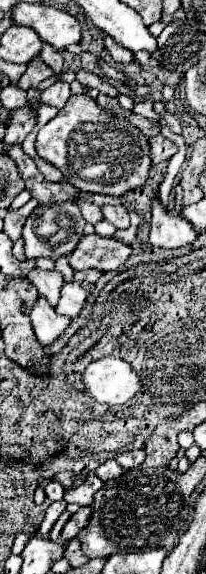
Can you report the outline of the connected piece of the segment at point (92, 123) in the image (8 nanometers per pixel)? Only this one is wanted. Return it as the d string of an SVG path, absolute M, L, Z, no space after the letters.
M73 94L67 100L67 104L59 110L59 114L39 130L35 150L43 160L57 166L63 172L63 178L75 188L83 192L105 194L105 196L123 196L125 192L143 188L151 170L149 142L141 134L141 130L137 130L131 122L121 120L109 114L107 110L101 110L99 104L91 96L85 96L85 94Z

